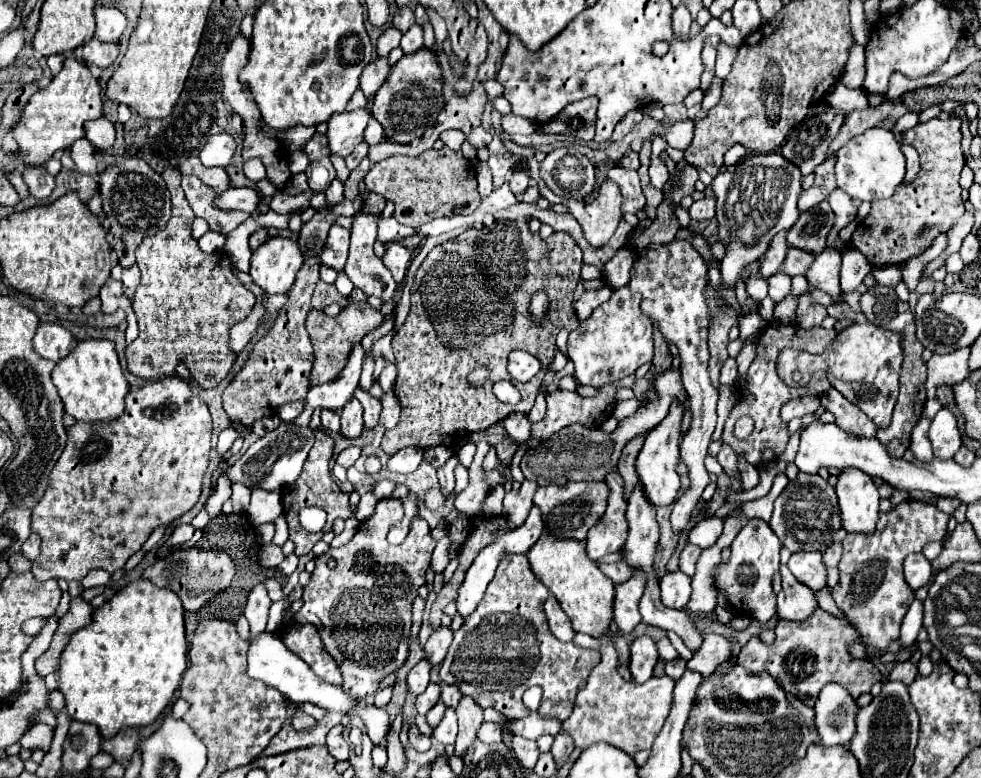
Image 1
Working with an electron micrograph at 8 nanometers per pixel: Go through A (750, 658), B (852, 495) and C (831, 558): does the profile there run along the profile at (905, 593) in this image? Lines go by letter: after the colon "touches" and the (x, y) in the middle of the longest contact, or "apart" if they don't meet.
A: touches (852, 626)
B: touches (867, 534)
C: touches (842, 553)

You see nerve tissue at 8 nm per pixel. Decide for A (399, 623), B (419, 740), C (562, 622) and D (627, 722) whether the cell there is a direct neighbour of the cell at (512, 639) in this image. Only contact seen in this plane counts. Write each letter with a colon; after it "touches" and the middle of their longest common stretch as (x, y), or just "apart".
A: apart
B: apart
C: touches (549, 626)
D: touches (584, 685)

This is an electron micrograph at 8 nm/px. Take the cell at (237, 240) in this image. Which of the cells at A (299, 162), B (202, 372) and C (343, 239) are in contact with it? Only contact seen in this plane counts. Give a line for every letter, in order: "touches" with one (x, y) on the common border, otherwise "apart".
A: apart
B: touches (229, 259)
C: apart

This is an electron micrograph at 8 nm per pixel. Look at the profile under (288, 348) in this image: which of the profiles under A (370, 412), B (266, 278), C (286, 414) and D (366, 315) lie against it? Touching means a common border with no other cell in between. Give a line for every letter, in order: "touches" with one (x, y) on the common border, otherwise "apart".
A: apart
B: touches (295, 277)
C: touches (289, 401)
D: touches (312, 346)

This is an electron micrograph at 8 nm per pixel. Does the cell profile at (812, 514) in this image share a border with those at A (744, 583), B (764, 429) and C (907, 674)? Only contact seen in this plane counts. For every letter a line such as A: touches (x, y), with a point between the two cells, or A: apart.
A: touches (775, 533)
B: apart
C: apart

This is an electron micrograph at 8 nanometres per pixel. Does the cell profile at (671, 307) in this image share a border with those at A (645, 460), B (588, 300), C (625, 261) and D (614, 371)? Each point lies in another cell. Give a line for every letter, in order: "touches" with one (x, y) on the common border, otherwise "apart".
A: touches (679, 448)
B: apart
C: touches (631, 269)
D: touches (640, 303)

